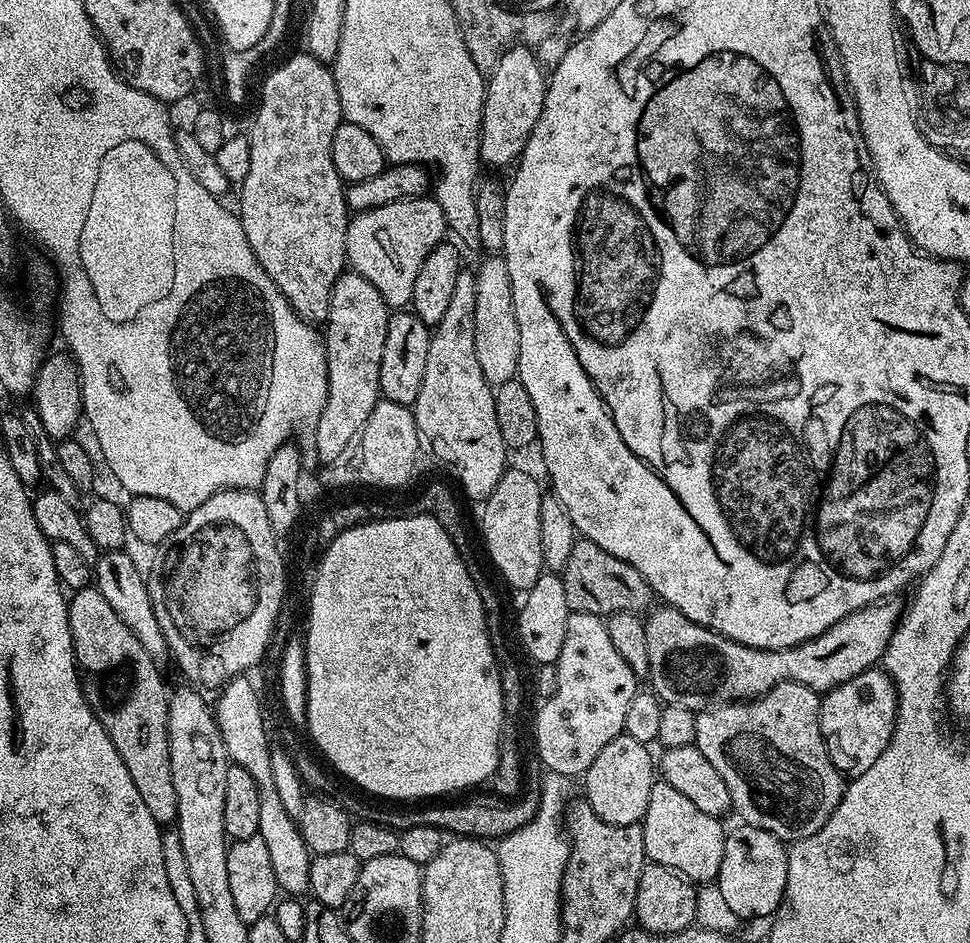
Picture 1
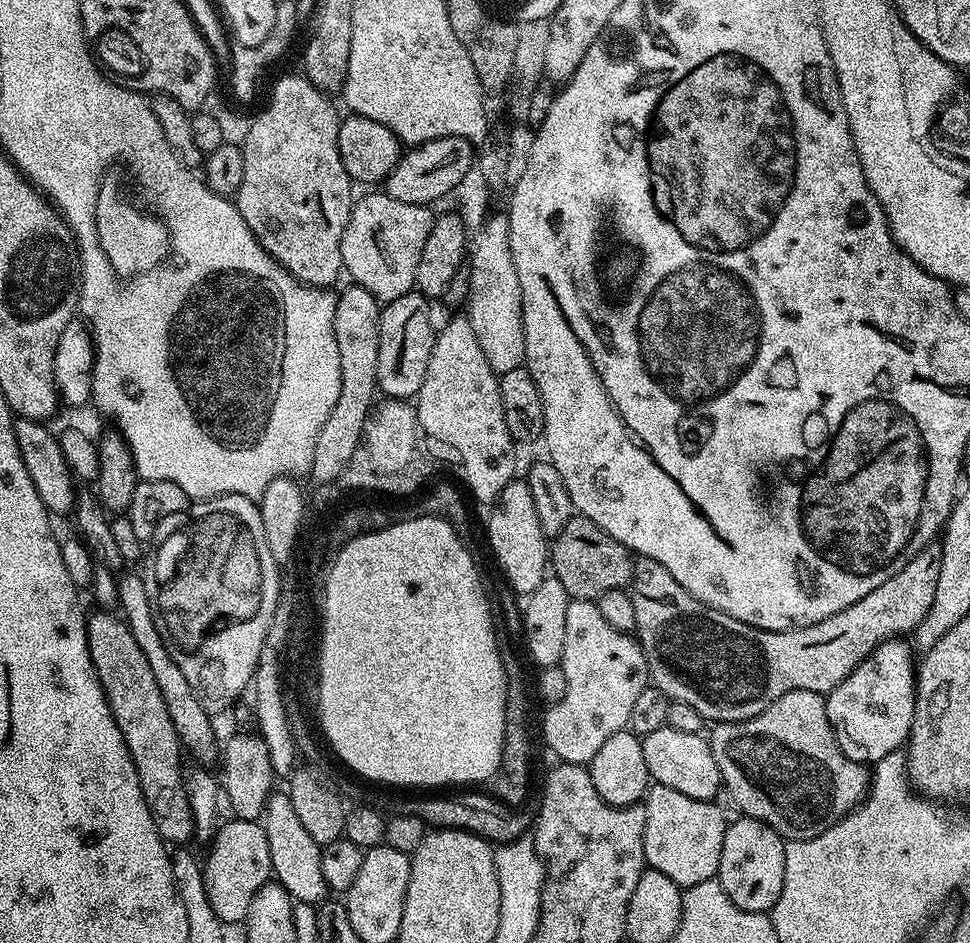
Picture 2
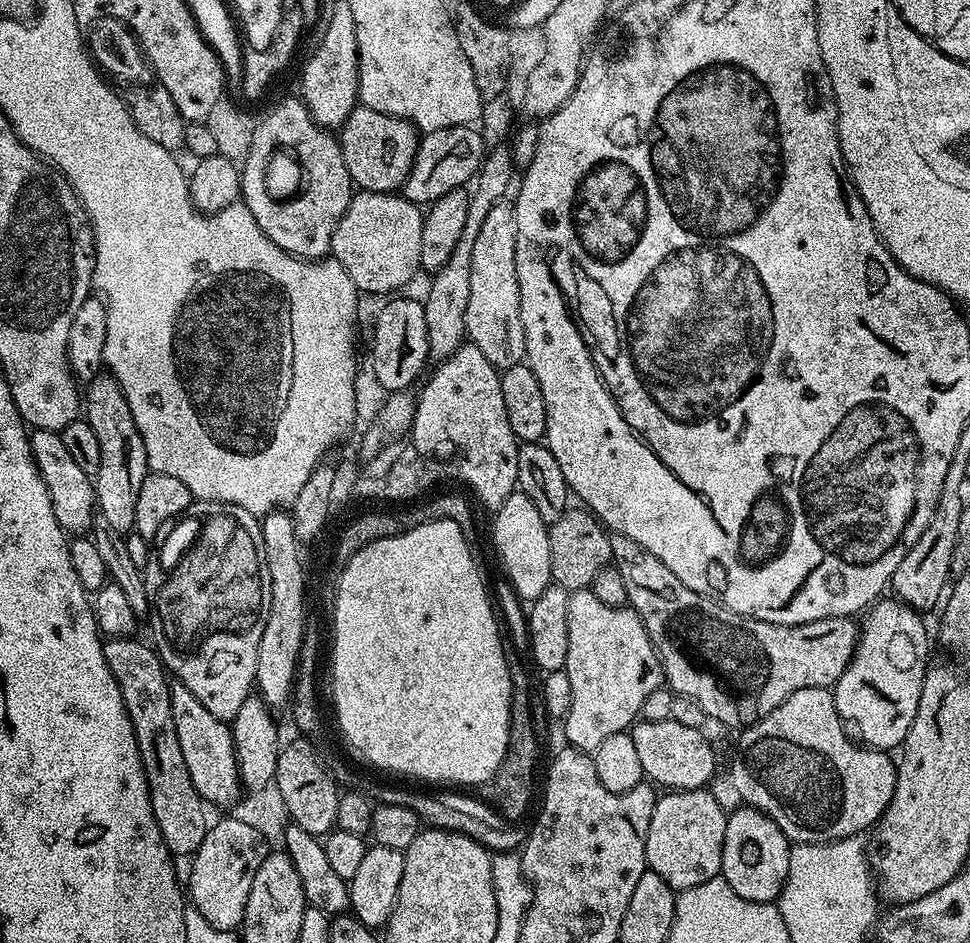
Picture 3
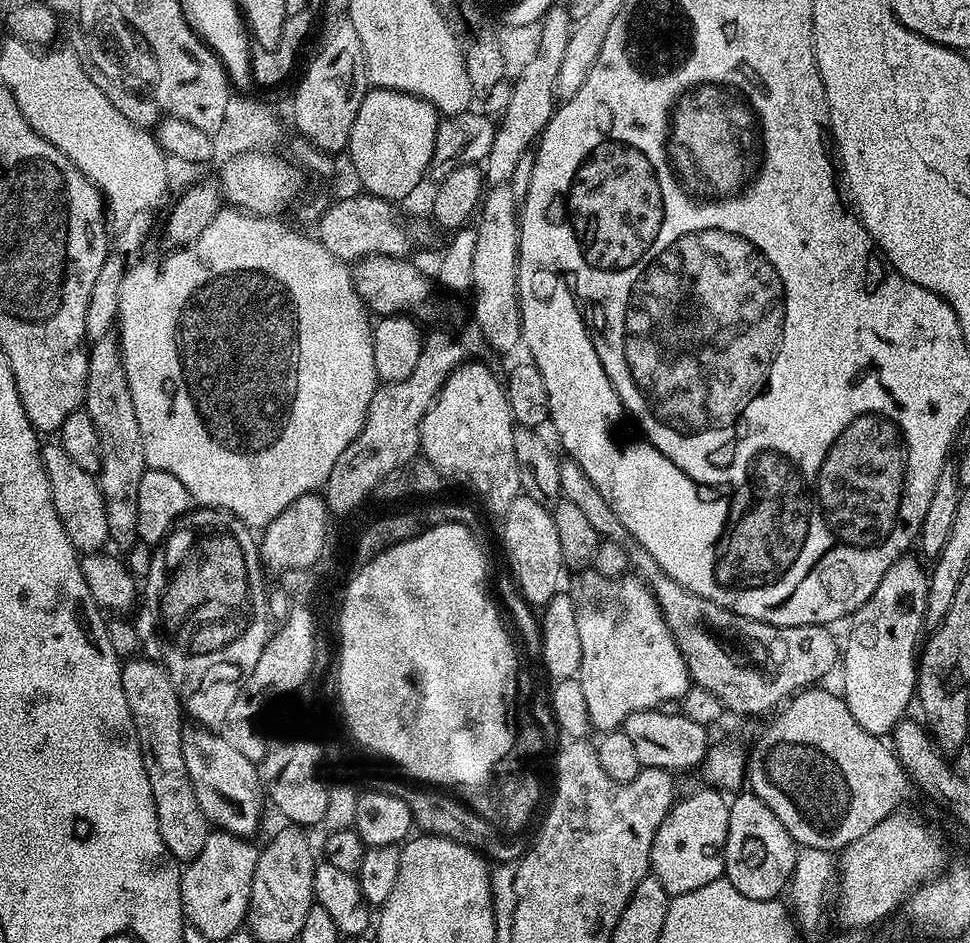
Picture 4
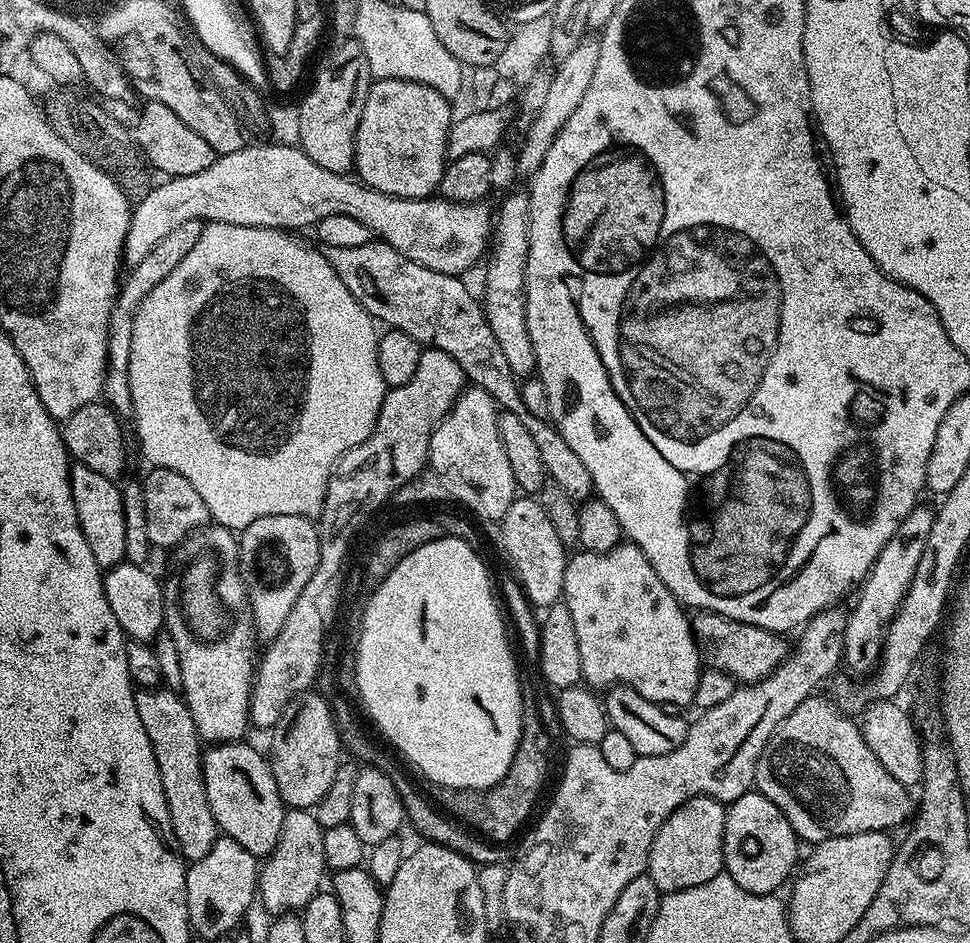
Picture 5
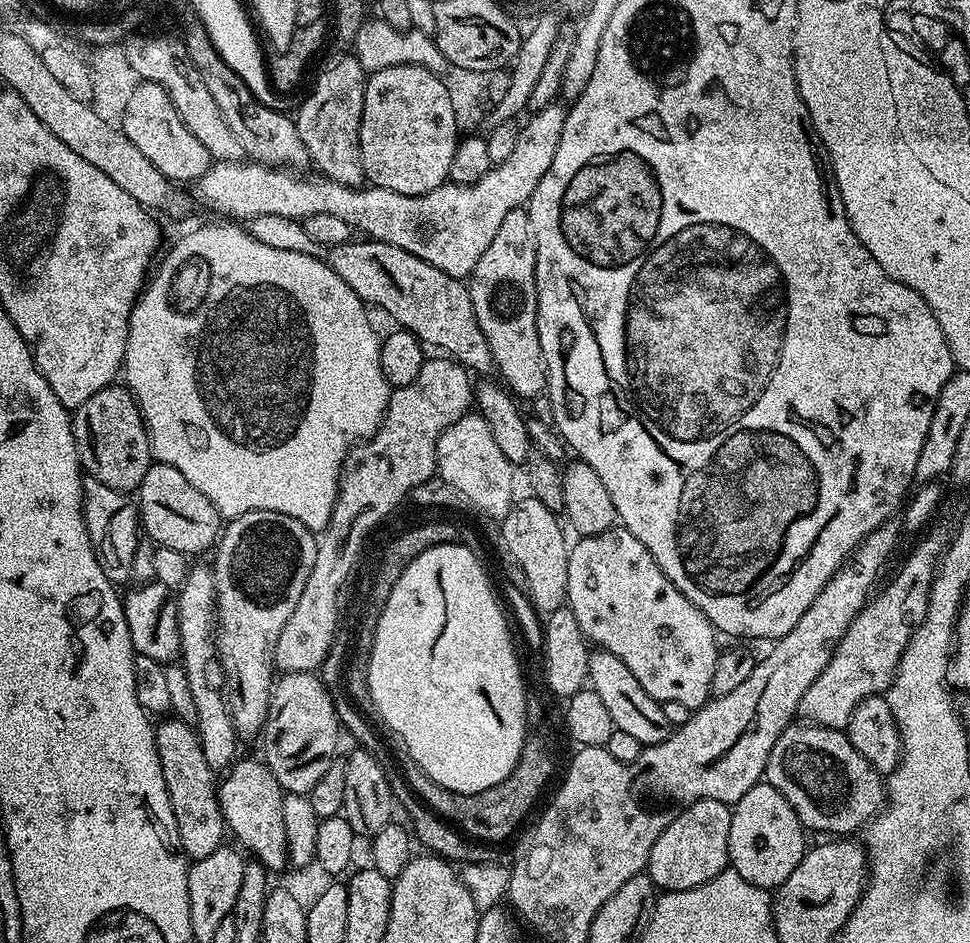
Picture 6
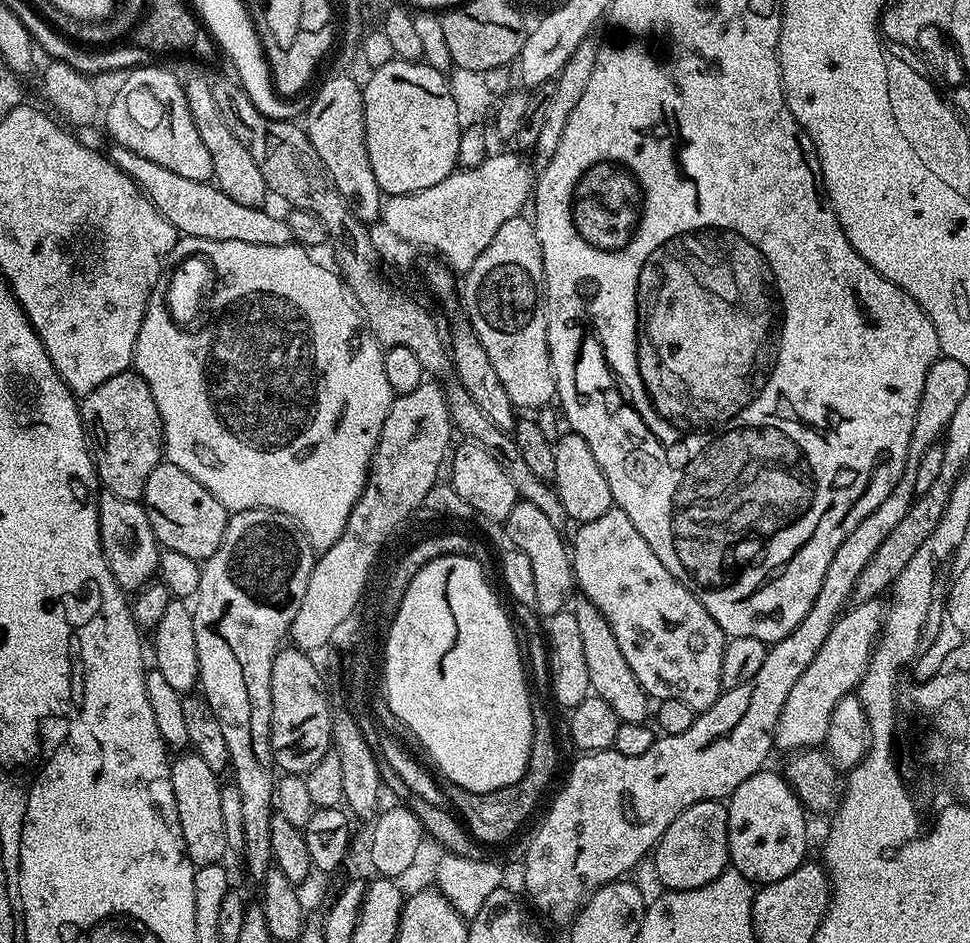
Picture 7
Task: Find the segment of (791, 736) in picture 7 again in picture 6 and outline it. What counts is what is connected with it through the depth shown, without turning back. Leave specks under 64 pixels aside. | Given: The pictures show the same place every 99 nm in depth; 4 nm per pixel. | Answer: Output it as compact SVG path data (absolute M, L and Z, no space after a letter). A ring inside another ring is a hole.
M935 524L917 539L921 540L917 542L916 549L909 554L900 573L885 586L884 592L877 591L854 618L854 622L850 622L830 662L826 662L826 670L822 670L822 674L814 678L810 690L802 694L799 715L807 723L823 728L847 729L850 714L854 712L854 706L862 702L862 698L879 696L888 691L910 638L926 616L932 579L950 543L947 526Z

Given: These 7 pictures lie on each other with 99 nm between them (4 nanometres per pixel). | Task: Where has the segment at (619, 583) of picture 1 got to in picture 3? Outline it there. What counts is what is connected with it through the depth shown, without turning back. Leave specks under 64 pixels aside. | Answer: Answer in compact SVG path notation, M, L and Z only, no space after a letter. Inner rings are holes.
M569 507L557 520L551 521L548 529L550 562L555 583L569 590L584 590L591 585L598 570L609 567L612 551L605 525L583 507L575 507Z

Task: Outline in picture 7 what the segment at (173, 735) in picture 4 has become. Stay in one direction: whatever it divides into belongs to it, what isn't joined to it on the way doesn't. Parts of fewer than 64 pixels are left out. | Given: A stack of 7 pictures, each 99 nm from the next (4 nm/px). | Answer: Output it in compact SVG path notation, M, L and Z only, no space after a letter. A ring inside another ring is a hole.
M188 750L177 756L180 757L171 761L172 785L186 854L196 868L221 863L225 859L223 856L230 852L226 842L226 825L222 823L221 777L195 751Z

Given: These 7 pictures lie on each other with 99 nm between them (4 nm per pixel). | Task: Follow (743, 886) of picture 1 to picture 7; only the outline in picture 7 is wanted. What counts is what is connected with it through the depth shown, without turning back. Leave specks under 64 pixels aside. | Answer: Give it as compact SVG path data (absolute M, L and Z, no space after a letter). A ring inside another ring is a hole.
M761 770L746 778L727 801L728 859L745 878L763 886L773 884L805 863L808 852L806 809L787 779Z

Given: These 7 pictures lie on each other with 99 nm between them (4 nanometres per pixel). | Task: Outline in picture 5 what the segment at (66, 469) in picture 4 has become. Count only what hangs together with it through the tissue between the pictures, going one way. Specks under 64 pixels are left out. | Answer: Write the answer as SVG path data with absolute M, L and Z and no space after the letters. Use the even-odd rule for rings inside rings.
M73 463L68 473L70 480L70 490L74 498L74 510L78 514L78 522L86 542L90 546L90 554L100 563L101 569L107 570L115 564L125 563L126 554L126 514L124 513L124 493L121 485L117 481L106 478L102 474L97 474L95 470L90 470L90 466Z

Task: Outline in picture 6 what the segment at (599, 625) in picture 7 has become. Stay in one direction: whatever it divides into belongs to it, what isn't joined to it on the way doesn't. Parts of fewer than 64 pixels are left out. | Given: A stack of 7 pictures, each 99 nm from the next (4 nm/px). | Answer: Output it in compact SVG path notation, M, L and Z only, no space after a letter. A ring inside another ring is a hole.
M603 650L593 651L588 657L588 684L598 694L598 698L602 698L614 726L638 738L640 745L657 744L672 735L674 728L666 720L662 703L642 690L642 682L634 678L630 666L626 666L622 658Z

